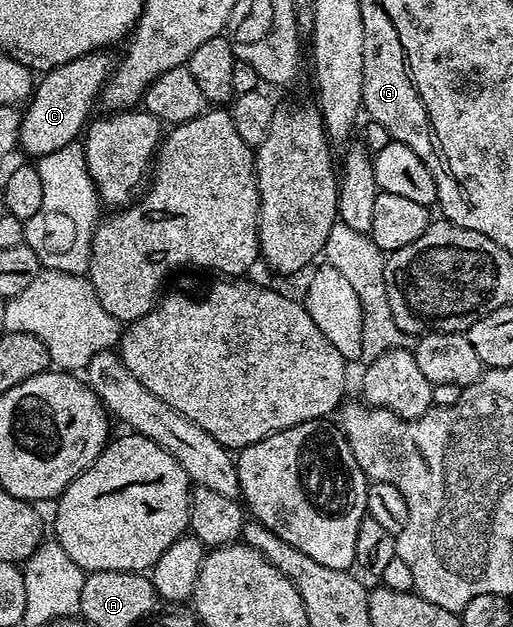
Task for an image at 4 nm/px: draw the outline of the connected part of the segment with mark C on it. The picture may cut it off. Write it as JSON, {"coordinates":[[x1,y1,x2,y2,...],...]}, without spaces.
{"coordinates":[[107,50,91,51,66,65,58,65,52,71,39,76,34,90,18,119,20,147,28,155,51,156,56,151,71,148,81,138,90,116,92,105,100,98,100,91,114,70,114,59]]}

